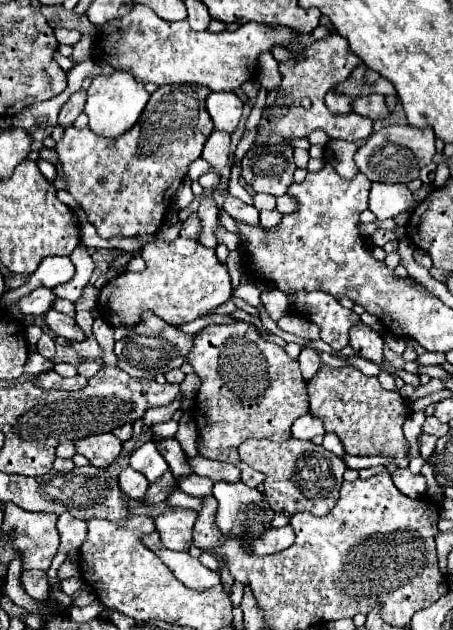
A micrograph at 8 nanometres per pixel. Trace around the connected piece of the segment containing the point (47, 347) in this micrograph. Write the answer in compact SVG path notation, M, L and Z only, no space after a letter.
M43 333L41 339L37 341L37 353L41 353L45 359L53 359L53 355L55 355L55 343L53 343L53 339L47 333Z

